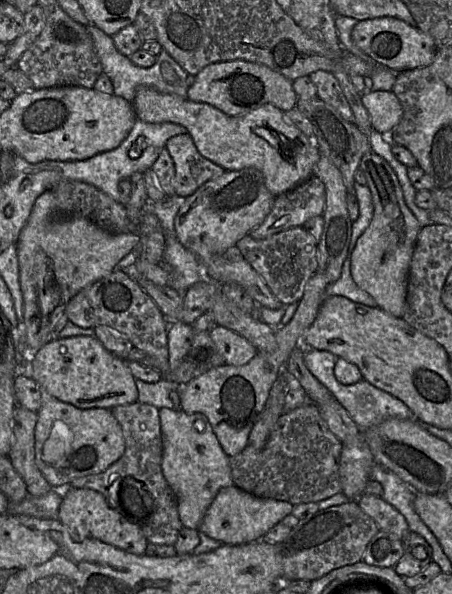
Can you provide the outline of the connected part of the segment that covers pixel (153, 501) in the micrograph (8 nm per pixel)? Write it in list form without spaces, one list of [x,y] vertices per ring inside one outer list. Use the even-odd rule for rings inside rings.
[[[137,401],[111,410],[123,431],[124,454],[105,471],[76,478],[70,482],[70,486],[102,493],[111,508],[121,511],[126,518],[140,526],[149,542],[174,546],[183,525],[177,498],[162,471],[160,409]]]

